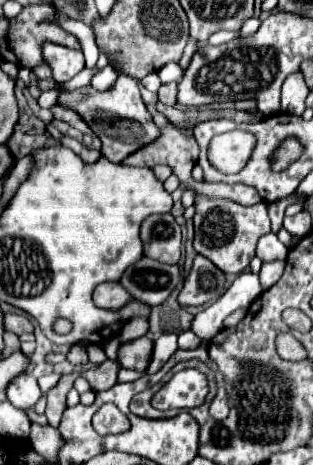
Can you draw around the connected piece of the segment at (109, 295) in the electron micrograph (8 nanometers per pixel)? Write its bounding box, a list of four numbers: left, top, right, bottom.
[94,282,132,309]

